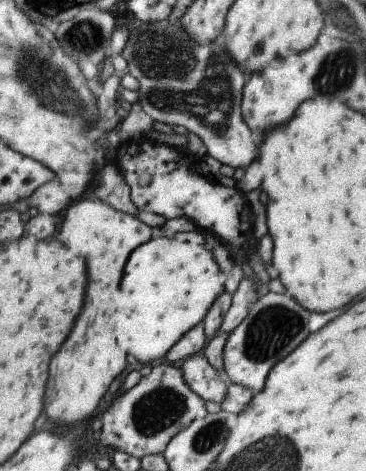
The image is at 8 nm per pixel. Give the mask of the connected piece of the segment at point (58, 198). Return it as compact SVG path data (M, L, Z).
M52 180L39 187L28 201L29 208L37 209L39 214L55 215L69 207L71 197L58 180Z

